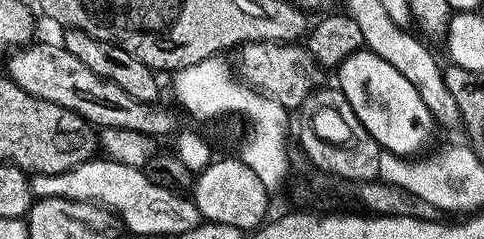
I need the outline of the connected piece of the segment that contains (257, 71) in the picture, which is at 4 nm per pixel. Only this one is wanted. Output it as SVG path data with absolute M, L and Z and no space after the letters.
M249 42L242 45L238 55L238 76L254 90L278 101L288 111L302 108L311 92L324 82L324 68L318 65L310 50L299 43Z

